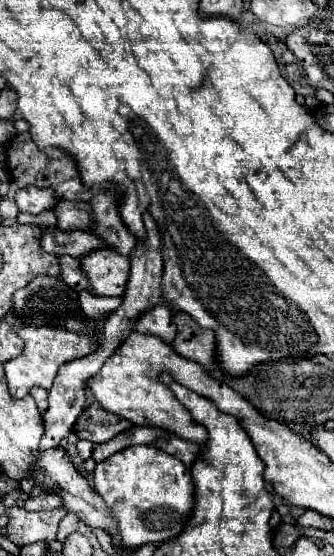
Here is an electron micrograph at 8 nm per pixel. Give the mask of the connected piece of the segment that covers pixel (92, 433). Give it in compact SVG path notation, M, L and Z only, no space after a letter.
M92 402L76 420L74 424L74 434L80 440L90 440L94 444L106 442L114 438L116 434L130 430L132 422L118 418L116 414L106 412L98 402Z

